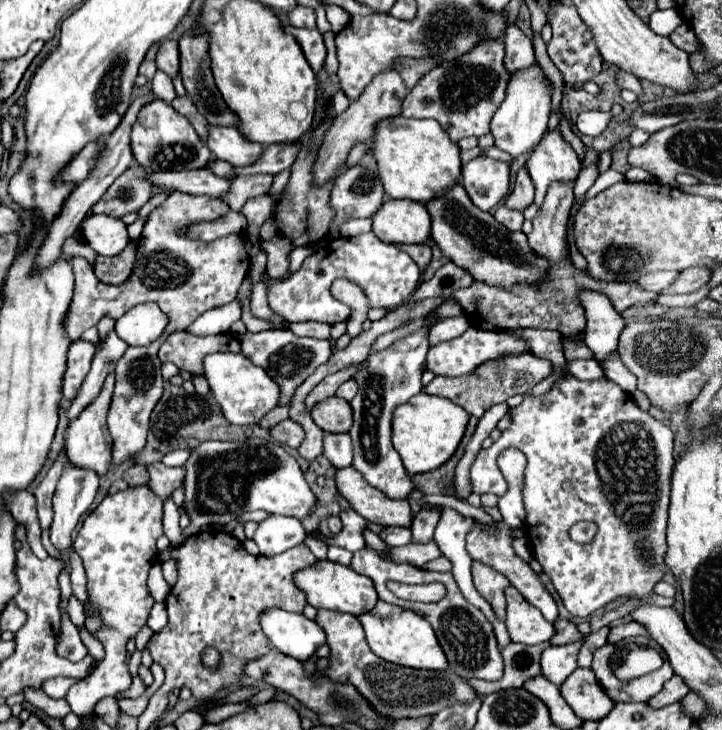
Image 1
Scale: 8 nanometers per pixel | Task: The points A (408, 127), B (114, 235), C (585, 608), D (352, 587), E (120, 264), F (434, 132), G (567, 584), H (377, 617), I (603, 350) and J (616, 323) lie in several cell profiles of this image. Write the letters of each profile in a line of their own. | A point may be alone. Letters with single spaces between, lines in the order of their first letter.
A F
B
C G
D
E
H
I J

